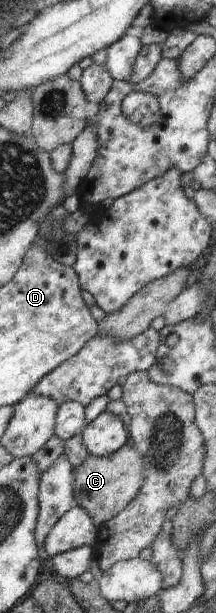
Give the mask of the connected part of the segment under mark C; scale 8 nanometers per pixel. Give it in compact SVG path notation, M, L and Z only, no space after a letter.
M124 444L117 452L106 457L88 454L88 457L73 469L74 499L76 506L88 512L99 526L120 513L138 495L144 481L143 459L134 447Z

